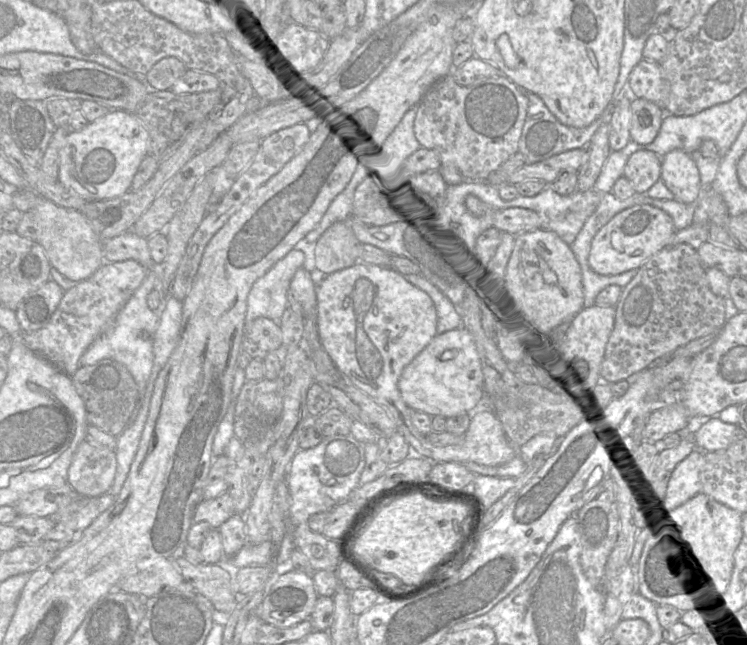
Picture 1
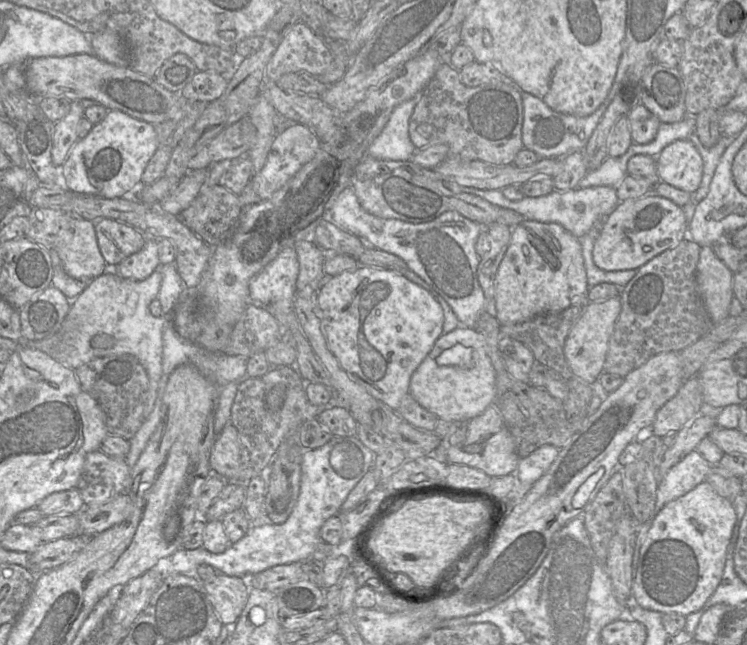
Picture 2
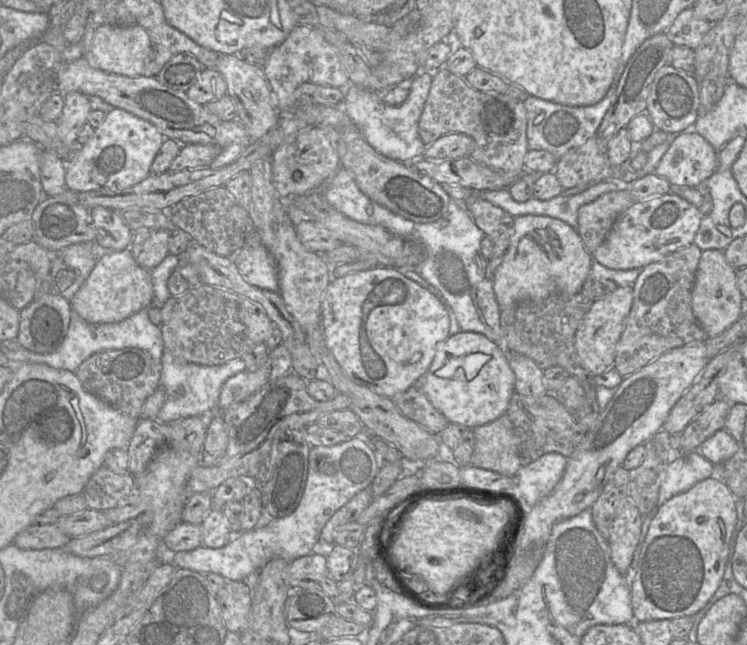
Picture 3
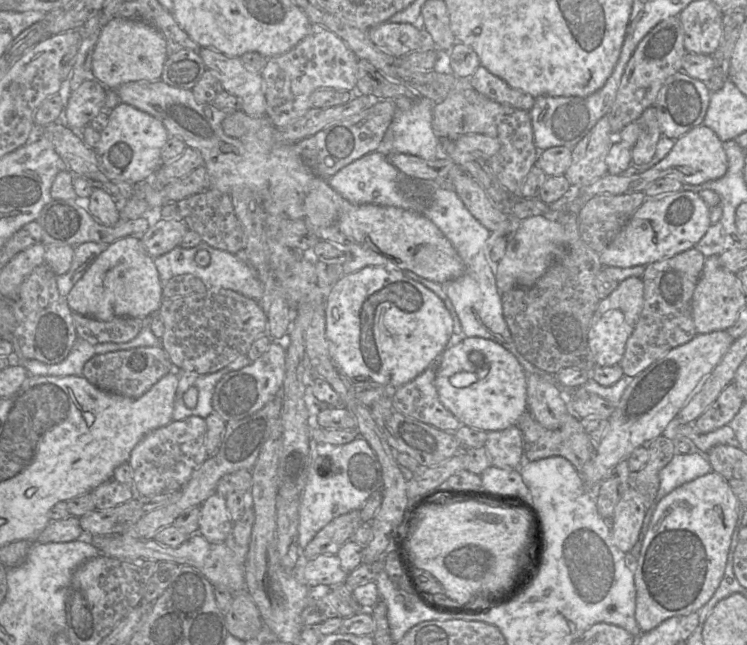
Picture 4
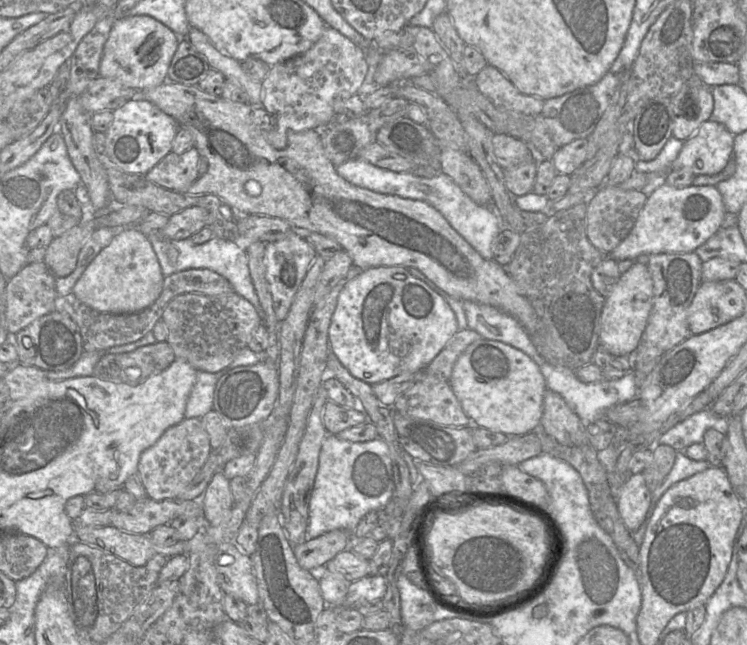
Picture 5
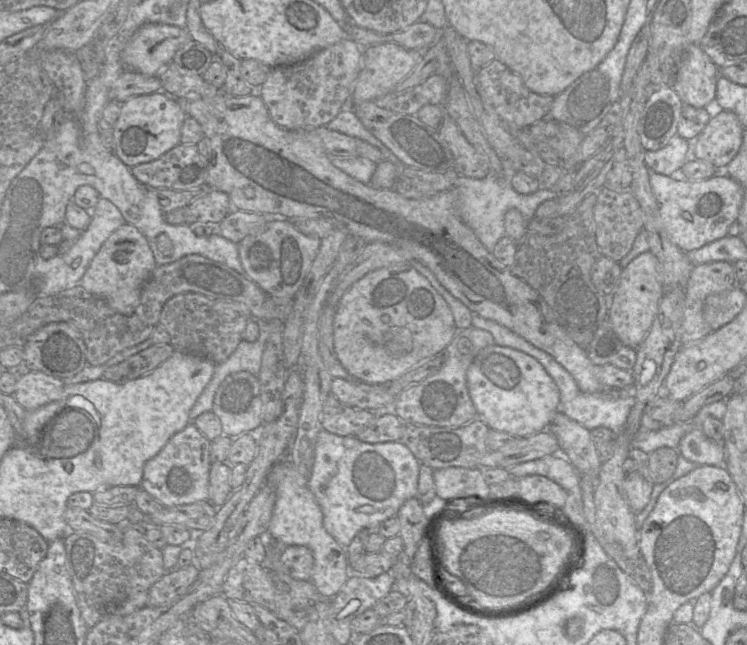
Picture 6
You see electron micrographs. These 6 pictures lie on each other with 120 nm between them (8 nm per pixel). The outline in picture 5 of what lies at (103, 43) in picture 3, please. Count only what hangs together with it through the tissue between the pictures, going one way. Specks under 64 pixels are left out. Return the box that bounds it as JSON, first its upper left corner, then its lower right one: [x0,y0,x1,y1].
[99,15,184,90]

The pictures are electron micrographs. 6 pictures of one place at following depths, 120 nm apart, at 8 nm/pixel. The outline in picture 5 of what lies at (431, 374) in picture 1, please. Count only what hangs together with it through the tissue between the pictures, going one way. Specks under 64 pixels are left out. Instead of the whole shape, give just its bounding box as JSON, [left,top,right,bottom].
[450,339,546,437]

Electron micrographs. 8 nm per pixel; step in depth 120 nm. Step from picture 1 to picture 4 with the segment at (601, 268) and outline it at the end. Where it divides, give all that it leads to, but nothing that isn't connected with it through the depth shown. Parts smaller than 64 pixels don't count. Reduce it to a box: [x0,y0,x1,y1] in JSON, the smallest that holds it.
[599,191,711,268]

